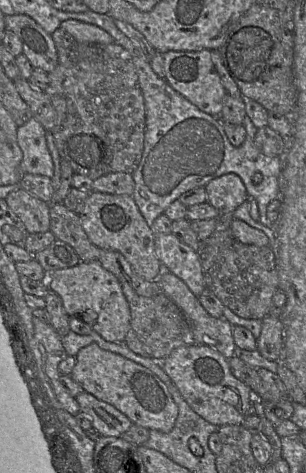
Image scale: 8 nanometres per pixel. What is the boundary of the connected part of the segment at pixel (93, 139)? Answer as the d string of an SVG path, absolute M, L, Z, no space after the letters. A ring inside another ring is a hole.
M60 28L51 37L56 47L57 65L48 73L49 84L45 93L56 112L56 124L51 133L60 158L70 164L74 174L93 181L109 173L133 174L144 151L145 102L132 56L115 42L81 43Z

